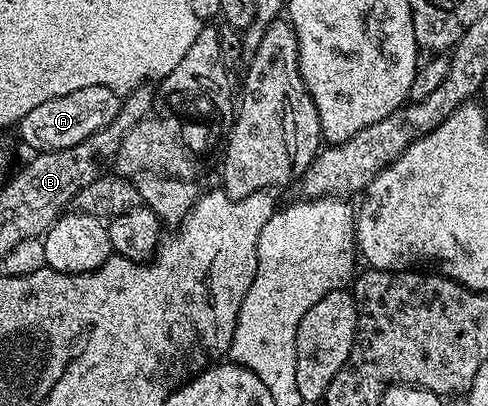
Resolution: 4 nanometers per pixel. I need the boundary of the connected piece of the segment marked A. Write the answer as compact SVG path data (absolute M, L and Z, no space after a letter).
M87 86L36 105L20 119L16 130L33 152L54 152L78 145L79 141L104 128L117 116L120 104L119 94L108 86Z

